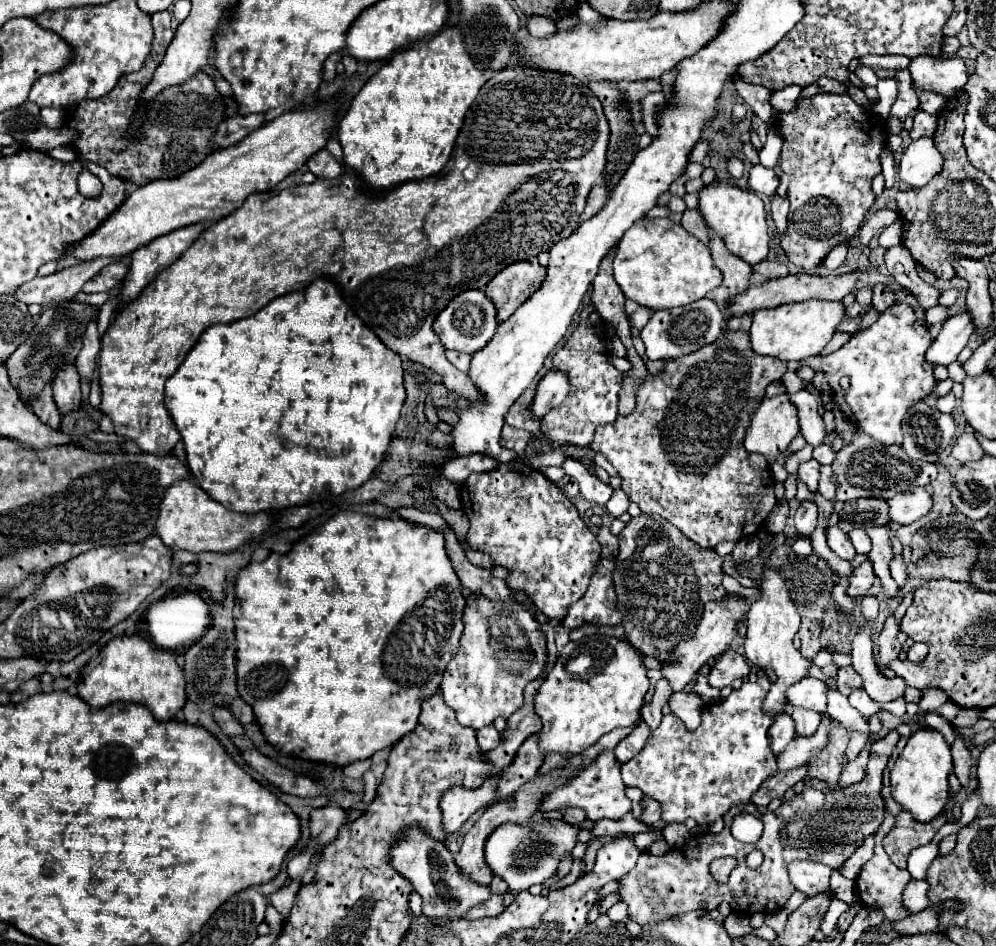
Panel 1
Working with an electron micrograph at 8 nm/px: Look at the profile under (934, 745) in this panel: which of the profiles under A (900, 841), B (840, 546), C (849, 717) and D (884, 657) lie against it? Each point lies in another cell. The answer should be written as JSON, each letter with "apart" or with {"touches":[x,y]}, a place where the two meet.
{"A":{"touches":[920,820]},"B":"apart","C":"apart","D":"apart"}

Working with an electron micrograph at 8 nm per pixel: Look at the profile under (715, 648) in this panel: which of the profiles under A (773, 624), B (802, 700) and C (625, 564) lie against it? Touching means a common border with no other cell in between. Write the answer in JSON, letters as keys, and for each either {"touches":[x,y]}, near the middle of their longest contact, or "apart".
{"A":{"touches":[746,612]},"B":"apart","C":{"touches":[695,627]}}

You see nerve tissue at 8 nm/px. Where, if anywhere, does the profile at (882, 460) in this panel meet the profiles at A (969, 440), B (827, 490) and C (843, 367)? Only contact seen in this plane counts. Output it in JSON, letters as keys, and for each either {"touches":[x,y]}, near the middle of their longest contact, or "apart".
{"A":"apart","B":{"touches":[835,489]},"C":{"touches":[876,440]}}

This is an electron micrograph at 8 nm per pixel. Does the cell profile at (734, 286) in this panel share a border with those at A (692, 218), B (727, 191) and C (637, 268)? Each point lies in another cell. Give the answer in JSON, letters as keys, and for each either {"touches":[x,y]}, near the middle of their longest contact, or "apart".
{"A":{"touches":[708,236]},"B":{"touches":[728,248]},"C":{"touches":[717,268]}}

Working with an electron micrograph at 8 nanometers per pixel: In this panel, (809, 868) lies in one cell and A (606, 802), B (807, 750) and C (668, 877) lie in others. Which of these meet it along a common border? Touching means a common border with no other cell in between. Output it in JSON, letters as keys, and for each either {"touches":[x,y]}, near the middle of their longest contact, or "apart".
{"A":"apart","B":"apart","C":{"touches":[807,860]}}

